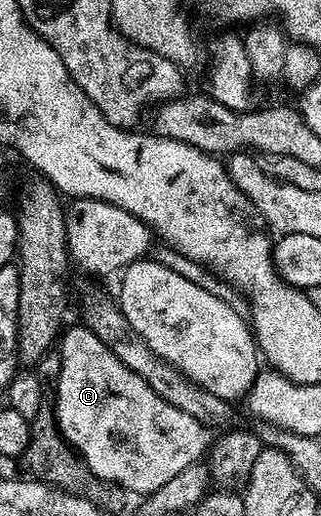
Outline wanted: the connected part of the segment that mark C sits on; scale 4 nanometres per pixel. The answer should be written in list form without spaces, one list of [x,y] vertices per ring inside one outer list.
[[[77,324],[69,330],[70,327],[60,338],[62,367],[56,379],[56,417],[62,437],[82,455],[93,474],[100,476],[105,483],[116,483],[131,495],[145,496],[168,484],[172,476],[195,465],[201,459],[198,457],[207,453],[207,427],[180,408],[166,403],[136,372],[125,367],[87,326]]]

